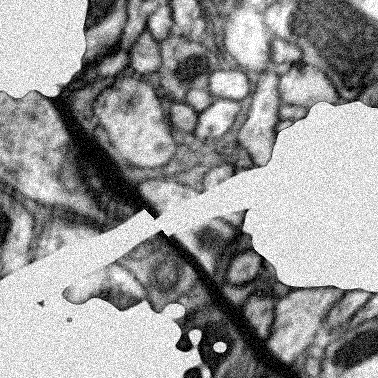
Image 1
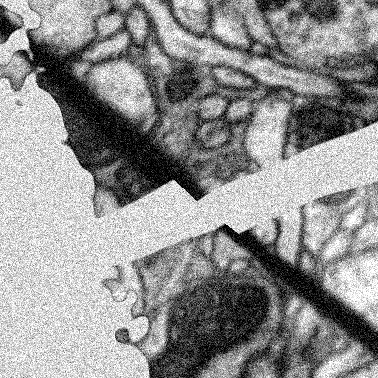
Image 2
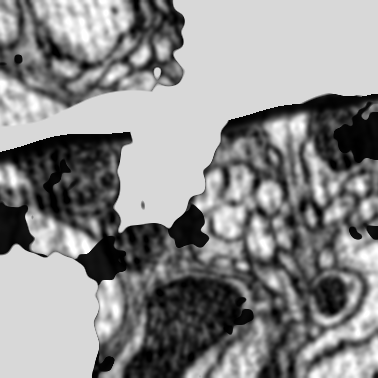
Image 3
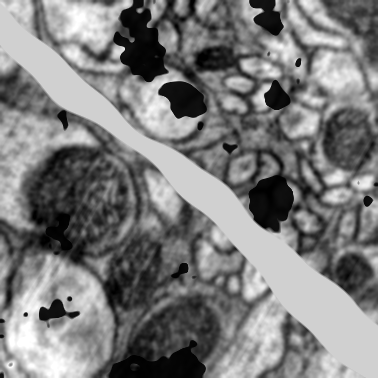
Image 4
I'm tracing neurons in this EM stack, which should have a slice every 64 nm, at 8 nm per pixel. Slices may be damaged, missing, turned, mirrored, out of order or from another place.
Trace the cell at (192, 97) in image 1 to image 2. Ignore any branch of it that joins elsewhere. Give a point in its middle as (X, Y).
(210, 107)

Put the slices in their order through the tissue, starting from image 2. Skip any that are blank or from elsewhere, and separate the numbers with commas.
2, 3, 4, 1

